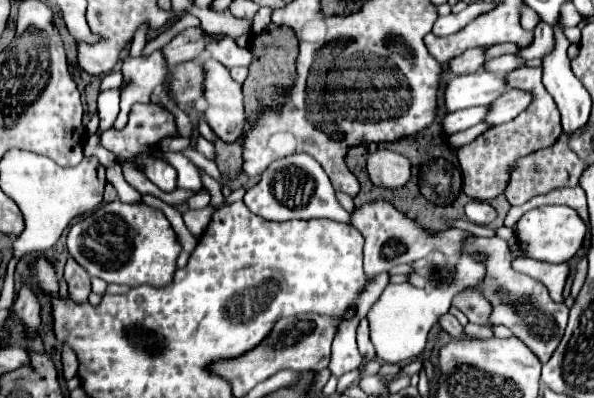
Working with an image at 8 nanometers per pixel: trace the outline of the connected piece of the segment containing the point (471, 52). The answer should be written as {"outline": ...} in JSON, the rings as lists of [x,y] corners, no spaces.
{"outline":[[[475,47],[475,49],[467,49],[463,55],[455,57],[447,67],[453,75],[463,75],[463,73],[475,73],[483,67],[485,63],[485,49],[483,47]]]}

